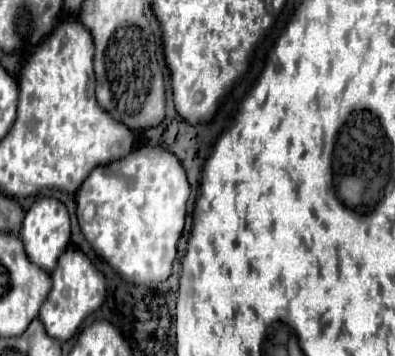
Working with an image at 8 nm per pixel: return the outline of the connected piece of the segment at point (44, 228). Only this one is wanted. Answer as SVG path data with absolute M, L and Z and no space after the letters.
M40 199L40 201L36 201L28 209L28 213L24 217L20 237L22 237L22 243L24 243L26 257L34 265L38 265L42 271L52 273L56 269L58 257L66 251L66 247L70 243L70 217L68 217L66 207L56 199Z

